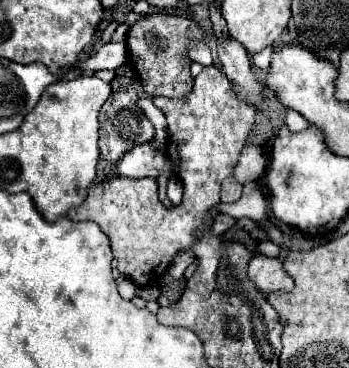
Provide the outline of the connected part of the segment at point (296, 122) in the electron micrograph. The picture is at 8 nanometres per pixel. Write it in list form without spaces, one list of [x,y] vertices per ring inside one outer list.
[[[289,110],[287,112],[287,118],[285,118],[285,126],[289,128],[289,132],[293,132],[293,134],[297,134],[297,132],[301,132],[301,130],[305,130],[307,126],[309,126],[309,122],[299,114],[299,112],[295,112],[295,110]]]

